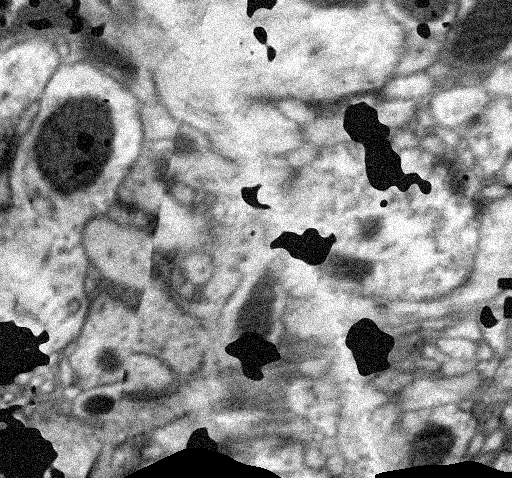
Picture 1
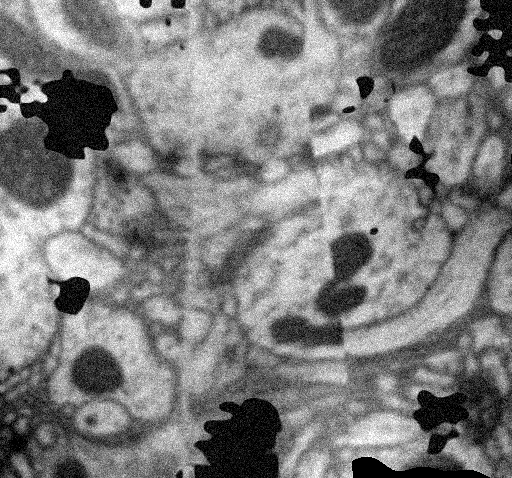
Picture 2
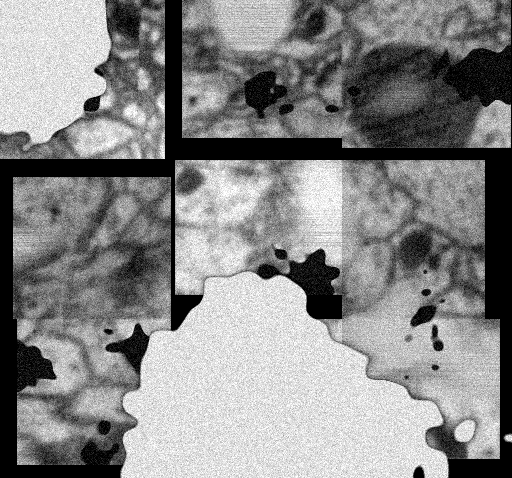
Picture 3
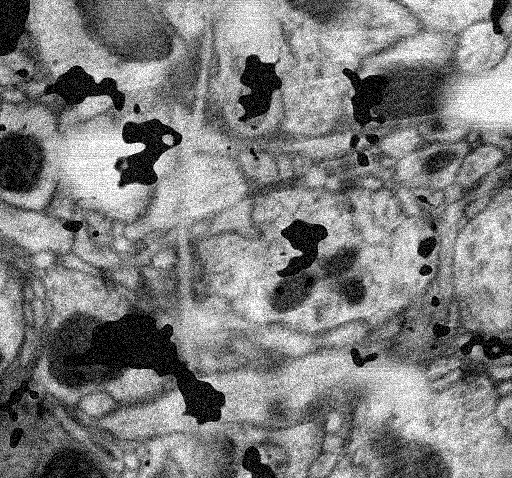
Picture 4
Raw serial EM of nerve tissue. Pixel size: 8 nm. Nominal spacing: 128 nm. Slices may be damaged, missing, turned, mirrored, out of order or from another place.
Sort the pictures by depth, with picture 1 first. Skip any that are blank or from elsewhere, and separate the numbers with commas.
1, 2, 4, 3

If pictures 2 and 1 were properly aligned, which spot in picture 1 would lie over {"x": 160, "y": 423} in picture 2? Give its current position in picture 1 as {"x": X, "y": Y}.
{"x": 181, "y": 370}

